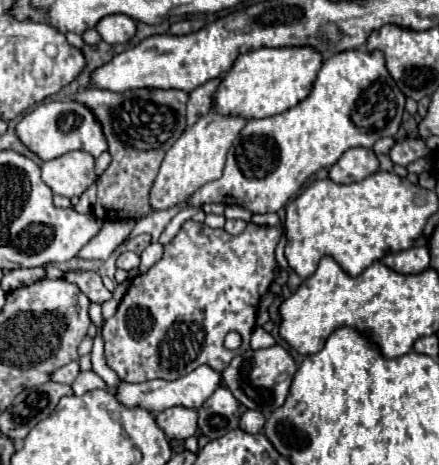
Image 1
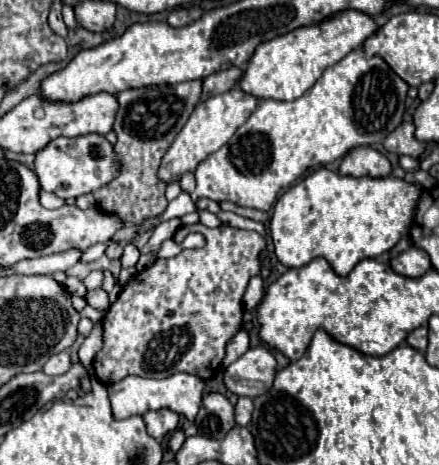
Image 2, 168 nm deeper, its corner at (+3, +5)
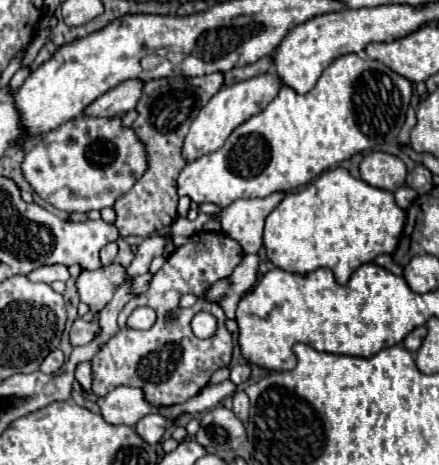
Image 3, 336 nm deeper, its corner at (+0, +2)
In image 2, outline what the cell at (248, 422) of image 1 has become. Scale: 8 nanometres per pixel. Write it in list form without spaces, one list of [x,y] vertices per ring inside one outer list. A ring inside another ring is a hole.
[[[239,397],[237,405],[235,405],[235,421],[245,427],[251,421],[251,413],[253,413],[253,401],[249,397]]]

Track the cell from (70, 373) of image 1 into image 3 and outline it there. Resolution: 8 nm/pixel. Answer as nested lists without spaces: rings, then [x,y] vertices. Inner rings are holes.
[[[52,350],[52,352],[48,354],[48,358],[42,362],[40,370],[42,370],[44,374],[54,374],[54,372],[58,372],[58,368],[62,368],[64,362],[66,362],[66,358],[64,358],[62,350]]]

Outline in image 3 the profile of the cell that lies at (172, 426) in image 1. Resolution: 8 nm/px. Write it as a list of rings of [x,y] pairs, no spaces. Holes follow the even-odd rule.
[[[148,414],[144,416],[138,424],[136,424],[136,432],[148,442],[148,444],[156,444],[162,440],[164,430],[166,430],[168,420],[162,414]]]

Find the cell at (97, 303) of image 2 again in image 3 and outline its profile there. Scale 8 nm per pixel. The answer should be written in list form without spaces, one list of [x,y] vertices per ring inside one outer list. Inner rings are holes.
[[[76,320],[74,336],[70,336],[70,342],[72,342],[72,346],[90,344],[98,334],[100,334],[100,324],[96,324],[96,320],[92,320],[92,322]]]

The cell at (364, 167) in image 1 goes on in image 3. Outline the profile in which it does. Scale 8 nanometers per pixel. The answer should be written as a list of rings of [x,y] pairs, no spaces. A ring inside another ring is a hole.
[[[370,152],[360,162],[360,178],[370,186],[394,192],[396,188],[406,184],[406,166],[392,154]]]

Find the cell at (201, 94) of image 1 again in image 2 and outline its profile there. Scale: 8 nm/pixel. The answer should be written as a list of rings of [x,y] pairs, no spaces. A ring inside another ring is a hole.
[[[229,67],[225,71],[205,77],[203,79],[203,99],[233,89],[241,81],[241,77],[243,77],[243,69],[239,69],[239,67]]]

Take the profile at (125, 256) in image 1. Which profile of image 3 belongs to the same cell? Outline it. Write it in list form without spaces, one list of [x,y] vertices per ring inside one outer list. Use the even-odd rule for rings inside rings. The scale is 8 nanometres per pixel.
[[[116,242],[106,244],[106,246],[102,248],[102,252],[100,252],[100,260],[102,260],[102,264],[104,264],[104,266],[112,264],[114,258],[116,258],[116,254],[118,254],[118,244],[116,244]]]

